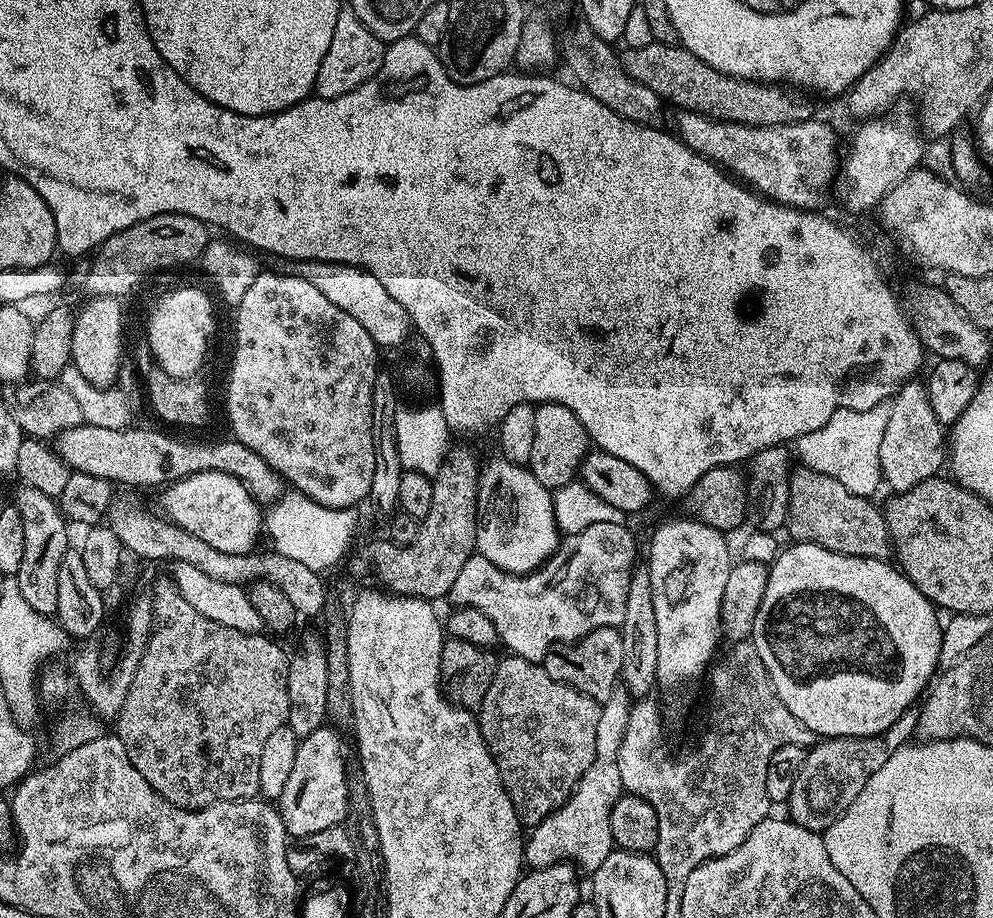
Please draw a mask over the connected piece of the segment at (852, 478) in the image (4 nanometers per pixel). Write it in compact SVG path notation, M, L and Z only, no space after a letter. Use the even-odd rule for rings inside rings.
M885 402L870 410L836 409L836 413L818 430L802 434L794 442L794 452L800 455L799 463L816 472L825 472L859 496L875 497L876 487L881 487L880 451L882 434L886 434L886 422L890 422L891 403Z

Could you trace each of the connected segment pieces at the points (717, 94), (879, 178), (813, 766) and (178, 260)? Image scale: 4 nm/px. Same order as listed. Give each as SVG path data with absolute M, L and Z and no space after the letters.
M653 42L641 49L628 48L625 53L622 63L626 74L642 82L642 86L650 86L650 90L654 90L654 94L658 94L665 105L672 107L673 104L673 109L681 112L693 112L707 116L709 120L746 126L778 126L813 119L811 102L791 96L796 94L787 87L727 76L714 70L714 66L702 62L702 58L690 54L683 46Z
M904 106L893 107L883 116L874 116L855 125L852 145L844 156L844 204L852 212L868 212L871 208L873 211L895 184L921 167L925 137L918 127L917 117L915 120L900 107Z
M915 711L904 712L887 730L878 736L849 736L847 738L824 738L811 745L804 753L804 761L798 770L798 778L794 778L794 786L790 789L790 798L786 802L789 808L789 819L812 831L822 832L836 823L837 817L845 815L852 807L854 798L862 794L869 778L881 768L899 748L905 747L916 733Z
M167 212L154 218L140 220L134 226L111 236L105 244L95 249L91 259L89 273L82 281L82 287L92 298L121 298L143 276L151 272L160 272L163 268L176 268L179 264L199 261L210 241L209 225L198 218Z

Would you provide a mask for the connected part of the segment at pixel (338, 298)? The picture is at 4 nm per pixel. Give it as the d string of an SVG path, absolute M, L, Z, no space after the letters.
M302 260L295 265L294 272L295 275L306 278L306 282L317 288L329 302L334 302L338 310L346 310L350 318L362 322L362 330L374 338L377 349L396 348L407 338L408 332L413 331L408 312L402 310L394 298L390 298L374 274L364 272L352 264L339 264L333 260Z

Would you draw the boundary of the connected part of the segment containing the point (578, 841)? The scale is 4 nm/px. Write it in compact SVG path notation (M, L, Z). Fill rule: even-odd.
M618 688L614 694L601 705L595 738L595 756L582 778L577 782L570 798L558 810L550 813L542 823L535 825L527 833L524 841L524 862L529 869L535 870L571 862L581 873L591 874L606 862L606 858L614 851L612 835L610 834L610 810L614 810L614 802L624 794L618 771L618 751L622 746L623 735L626 734L626 725L629 721L629 710L632 702L625 689Z

